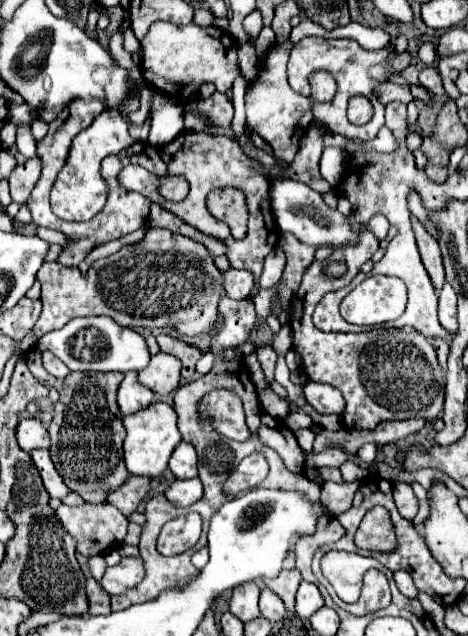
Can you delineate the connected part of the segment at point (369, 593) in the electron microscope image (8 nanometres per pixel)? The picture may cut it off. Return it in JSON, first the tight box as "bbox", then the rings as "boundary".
{"bbox":[334,569,392,615],"boundary":[[[370,569],[366,572],[363,580],[365,581],[358,603],[346,605],[338,599],[338,595],[334,595],[334,601],[352,615],[370,615],[370,613],[376,613],[378,609],[388,607],[392,595],[386,576],[376,569]]]}

